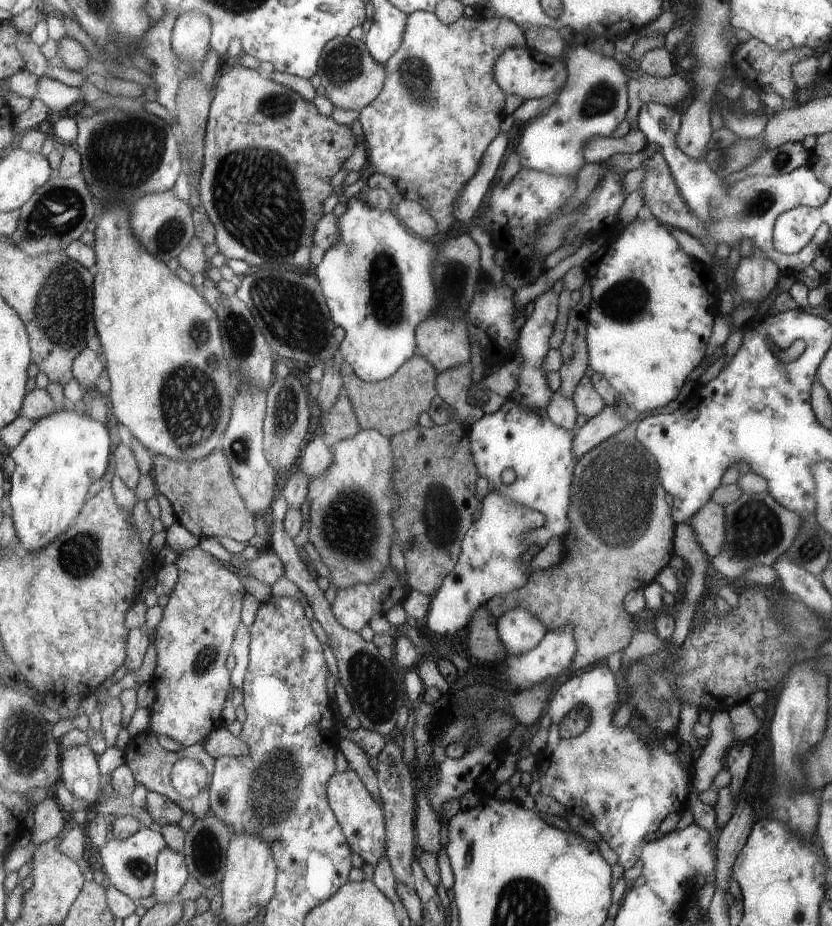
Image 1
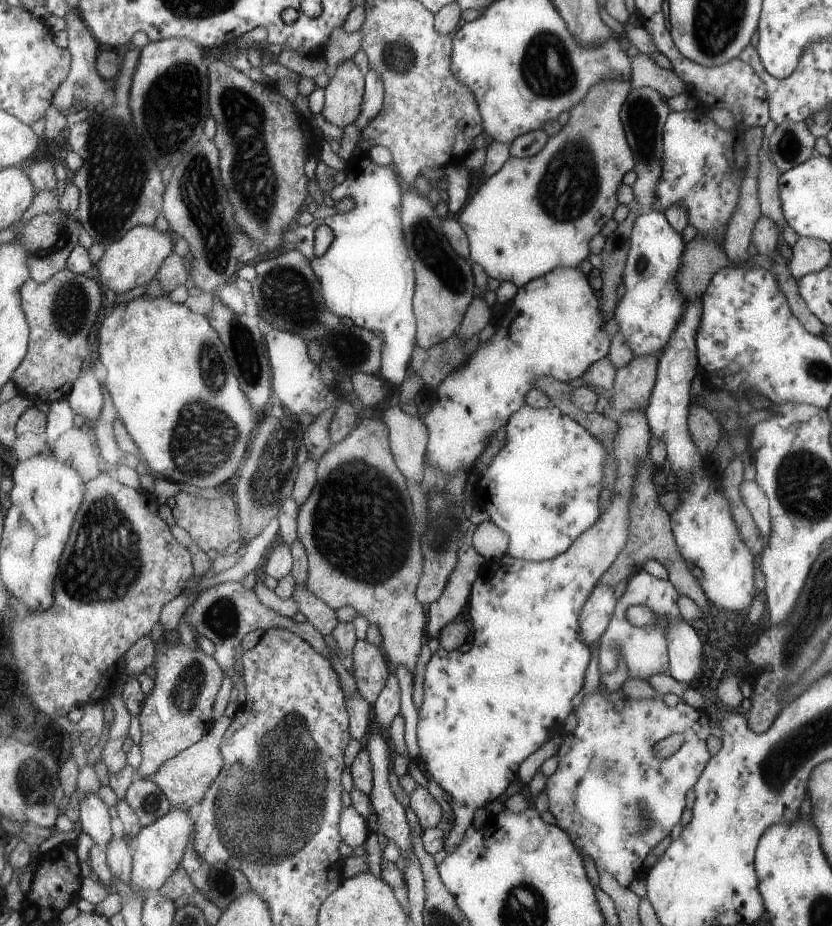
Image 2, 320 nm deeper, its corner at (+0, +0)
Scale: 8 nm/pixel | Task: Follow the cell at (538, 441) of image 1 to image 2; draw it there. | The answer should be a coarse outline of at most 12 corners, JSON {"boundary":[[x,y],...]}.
{"boundary":[[523,405],[473,483],[506,553],[552,559],[598,520],[606,447]]}

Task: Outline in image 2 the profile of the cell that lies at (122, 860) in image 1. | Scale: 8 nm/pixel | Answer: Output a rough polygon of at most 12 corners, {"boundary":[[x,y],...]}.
{"boundary":[[171,808],[132,841],[130,886],[156,891],[181,864],[193,814]]}

